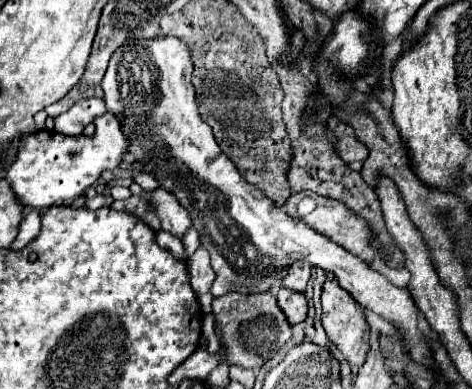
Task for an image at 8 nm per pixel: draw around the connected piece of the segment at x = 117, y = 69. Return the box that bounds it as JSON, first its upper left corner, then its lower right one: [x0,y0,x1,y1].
[101,37,433,365]

